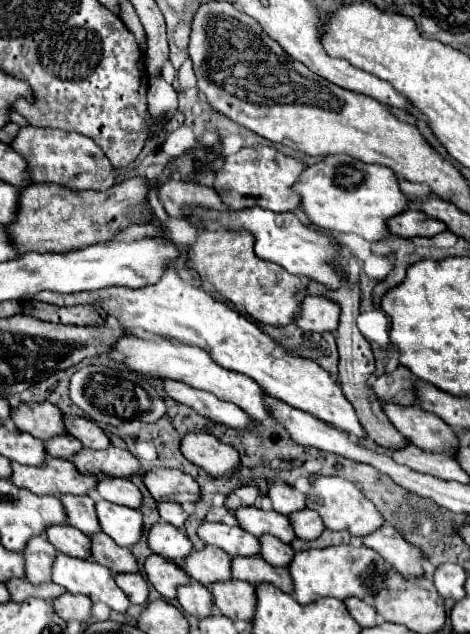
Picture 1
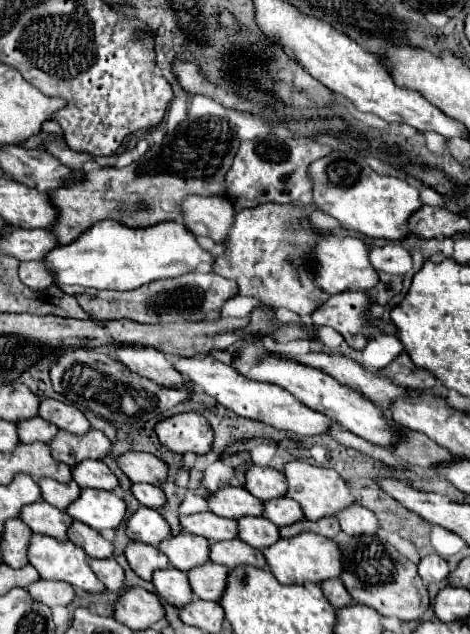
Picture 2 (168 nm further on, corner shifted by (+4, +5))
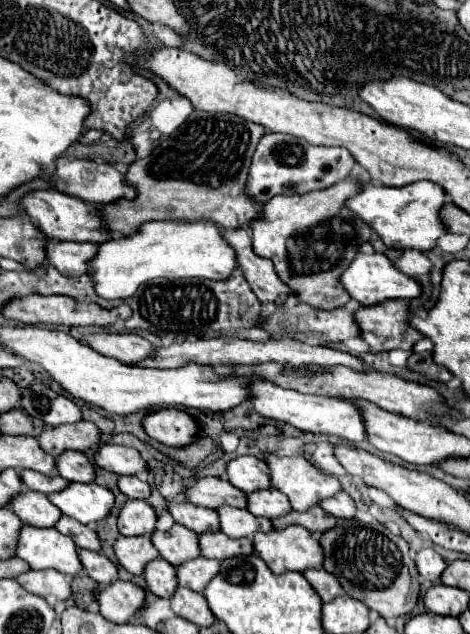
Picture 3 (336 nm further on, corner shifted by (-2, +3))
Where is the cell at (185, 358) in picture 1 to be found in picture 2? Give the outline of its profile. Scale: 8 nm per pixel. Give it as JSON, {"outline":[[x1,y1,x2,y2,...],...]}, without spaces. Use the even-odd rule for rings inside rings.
{"outline":[[211,353,205,357,175,357,173,367,181,375,189,377,197,385,197,389,215,397,223,407,231,409,239,417,255,419,275,429,285,429,297,435,319,435,319,433,325,433,333,425,329,417,317,411,311,411,309,407,305,407,301,401,297,401,289,391,281,389,279,385,245,379,245,375,237,375,237,371,233,371,231,365,215,359]]}

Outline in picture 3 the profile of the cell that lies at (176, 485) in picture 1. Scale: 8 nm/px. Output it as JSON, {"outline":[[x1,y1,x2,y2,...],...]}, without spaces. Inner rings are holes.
{"outline":[[113,443,101,445,95,451,95,465,115,475,137,475,147,469,147,463,141,459,137,449]]}

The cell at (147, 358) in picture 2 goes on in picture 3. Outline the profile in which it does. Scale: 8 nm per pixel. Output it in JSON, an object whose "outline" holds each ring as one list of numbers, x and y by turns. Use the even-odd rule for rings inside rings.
{"outline":[[91,333,83,335,81,341,97,353,127,365,135,365,155,349,147,339,135,333]]}

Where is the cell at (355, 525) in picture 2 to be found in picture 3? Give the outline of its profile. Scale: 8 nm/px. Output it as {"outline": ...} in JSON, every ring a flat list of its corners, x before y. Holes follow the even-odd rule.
{"outline":[[339,491,333,497,329,497,325,501,319,501,319,507,325,509,327,513,335,515,335,517,345,517,345,519,355,517,355,503,345,491]]}

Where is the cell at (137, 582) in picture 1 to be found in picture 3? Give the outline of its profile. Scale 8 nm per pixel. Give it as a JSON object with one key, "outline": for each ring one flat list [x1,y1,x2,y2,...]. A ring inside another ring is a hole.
{"outline":[[79,549,79,559,81,559,81,565,83,565,83,571,95,579,99,585,109,585,117,579,117,567,101,553,95,553,95,551,87,551,87,549]]}

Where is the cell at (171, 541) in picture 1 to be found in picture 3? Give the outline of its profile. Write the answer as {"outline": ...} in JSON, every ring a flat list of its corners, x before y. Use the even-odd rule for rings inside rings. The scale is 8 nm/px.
{"outline":[[129,499,125,501,123,509,119,511,119,519,117,519,117,527,121,535,151,535,155,531,155,509,139,499]]}

